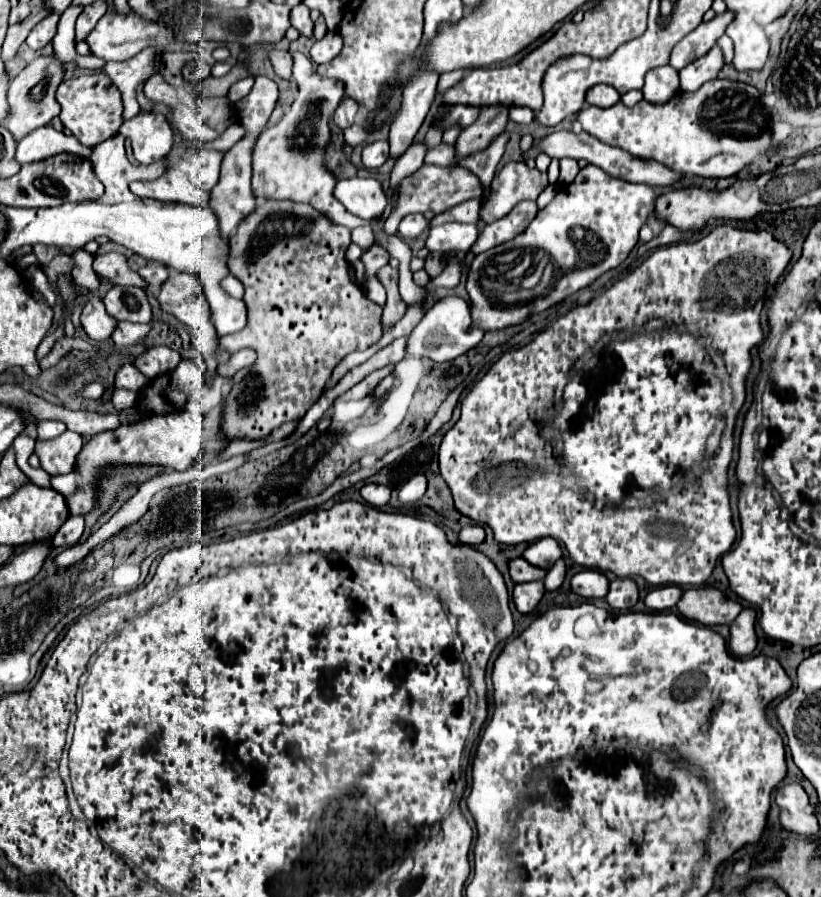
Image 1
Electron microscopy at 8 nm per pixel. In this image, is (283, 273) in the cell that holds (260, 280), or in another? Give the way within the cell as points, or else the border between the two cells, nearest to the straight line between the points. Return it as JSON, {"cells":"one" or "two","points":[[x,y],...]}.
{"cells":"one","points":[[267,281]]}

